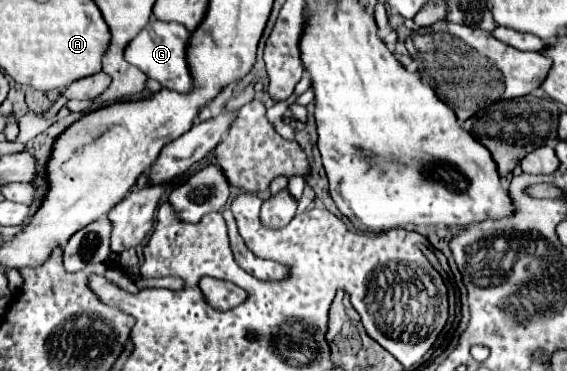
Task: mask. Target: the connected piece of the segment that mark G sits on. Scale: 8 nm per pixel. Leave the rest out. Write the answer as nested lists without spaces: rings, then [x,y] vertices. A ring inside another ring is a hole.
[[[150,20],[150,24],[126,46],[126,60],[134,66],[138,66],[148,78],[158,80],[164,88],[176,90],[182,94],[188,94],[194,88],[194,80],[188,68],[186,60],[186,48],[190,42],[190,32],[182,24],[174,22],[160,22],[160,20]]]

